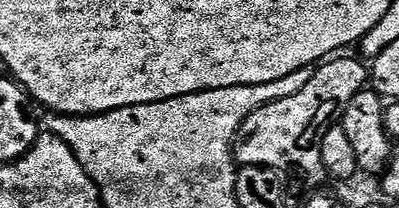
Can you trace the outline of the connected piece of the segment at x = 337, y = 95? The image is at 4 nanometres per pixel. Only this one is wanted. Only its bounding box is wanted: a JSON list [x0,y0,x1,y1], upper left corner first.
[232,55,368,181]

